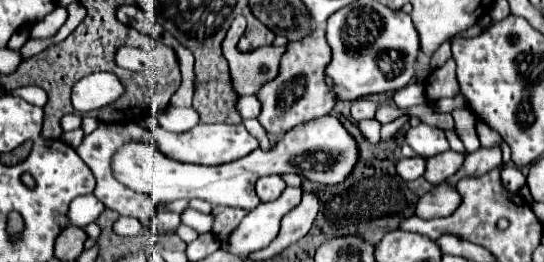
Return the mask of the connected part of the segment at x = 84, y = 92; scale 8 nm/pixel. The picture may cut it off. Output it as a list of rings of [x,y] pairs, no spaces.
[[[91,73],[75,83],[73,107],[77,111],[93,111],[117,101],[123,93],[123,85],[113,73]]]

